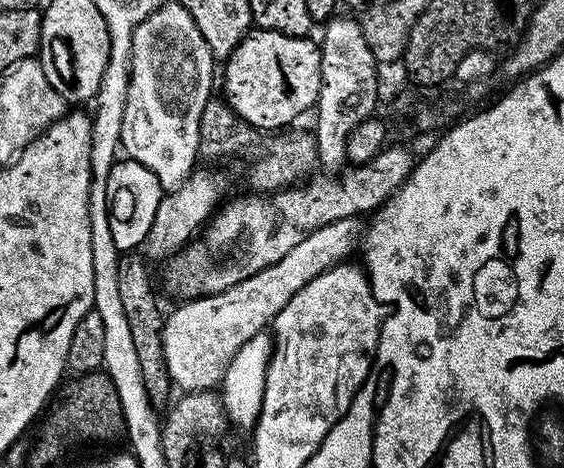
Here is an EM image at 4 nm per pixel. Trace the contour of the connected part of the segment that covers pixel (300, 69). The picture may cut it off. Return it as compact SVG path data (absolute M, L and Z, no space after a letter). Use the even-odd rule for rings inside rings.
M252 30L222 64L222 98L237 117L260 132L287 129L298 115L314 108L321 85L321 47L311 37L289 37L276 31Z

